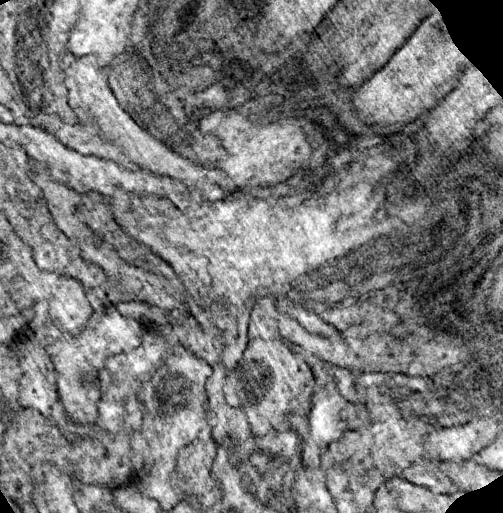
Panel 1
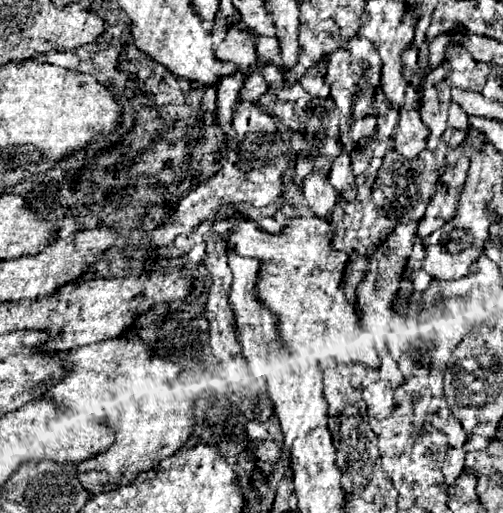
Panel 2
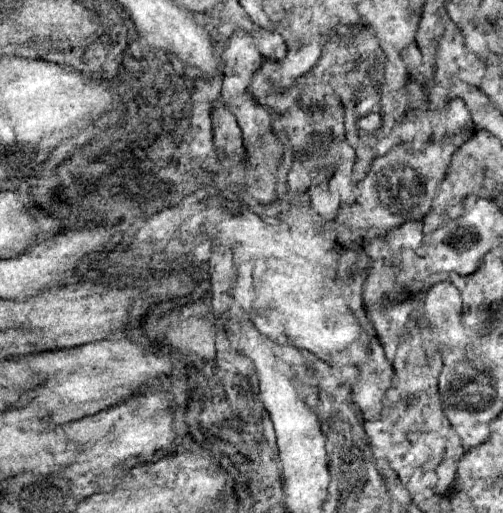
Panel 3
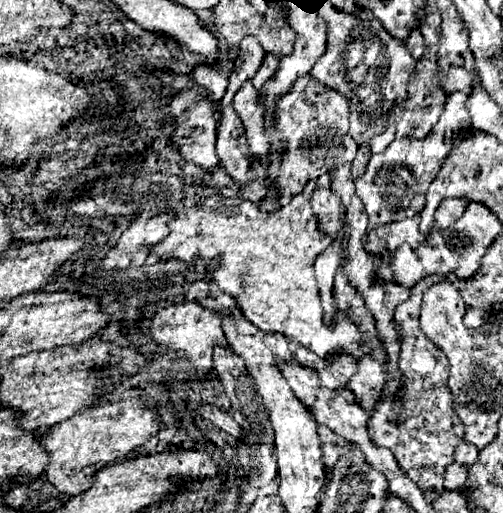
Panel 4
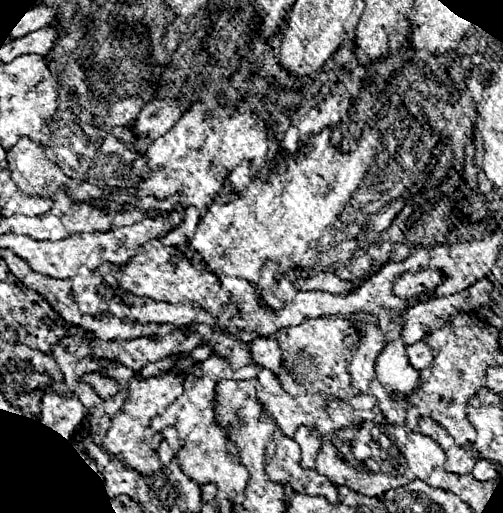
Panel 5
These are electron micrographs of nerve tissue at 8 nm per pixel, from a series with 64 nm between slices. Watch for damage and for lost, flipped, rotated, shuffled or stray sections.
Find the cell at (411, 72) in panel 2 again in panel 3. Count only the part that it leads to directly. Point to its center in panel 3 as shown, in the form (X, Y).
(411, 56)

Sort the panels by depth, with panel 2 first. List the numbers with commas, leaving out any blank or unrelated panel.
2, 3, 4, 1, 5

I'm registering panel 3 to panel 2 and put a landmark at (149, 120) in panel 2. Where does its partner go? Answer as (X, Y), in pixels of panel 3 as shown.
(154, 118)

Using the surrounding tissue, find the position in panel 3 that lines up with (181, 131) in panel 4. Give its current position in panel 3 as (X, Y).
(180, 130)

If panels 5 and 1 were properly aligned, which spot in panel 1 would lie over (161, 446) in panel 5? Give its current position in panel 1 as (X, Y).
(93, 383)

